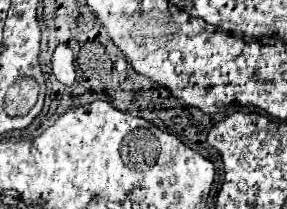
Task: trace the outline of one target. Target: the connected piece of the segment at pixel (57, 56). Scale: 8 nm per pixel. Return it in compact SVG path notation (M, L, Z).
M60 44L56 46L52 54L52 72L58 78L58 82L70 86L76 78L76 68L74 68L74 54L68 46Z

